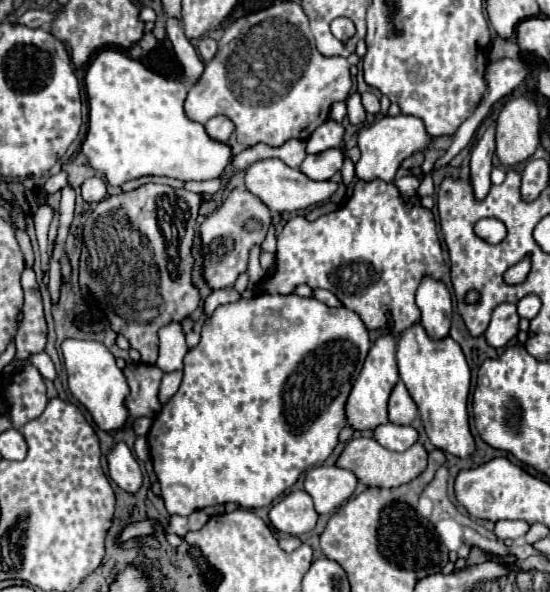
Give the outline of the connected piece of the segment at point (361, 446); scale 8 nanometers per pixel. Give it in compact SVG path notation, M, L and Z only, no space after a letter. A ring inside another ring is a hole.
M354 437L346 443L336 465L356 473L358 481L368 487L398 487L398 485L404 485L404 483L416 479L420 473L424 473L426 459L428 459L428 453L422 447L422 443L414 443L408 451L398 453L398 451L390 451L390 449L382 447L376 439Z

